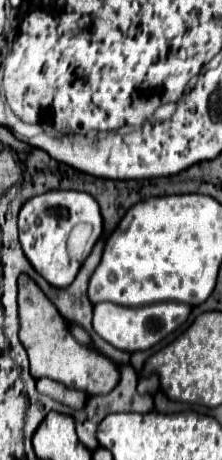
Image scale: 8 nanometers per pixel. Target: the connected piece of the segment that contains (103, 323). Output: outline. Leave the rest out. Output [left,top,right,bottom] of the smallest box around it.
[93,302,191,352]

